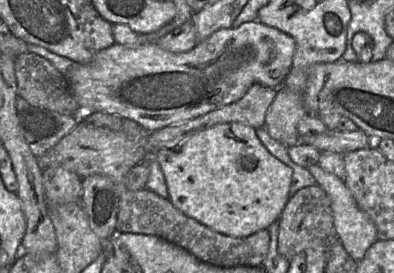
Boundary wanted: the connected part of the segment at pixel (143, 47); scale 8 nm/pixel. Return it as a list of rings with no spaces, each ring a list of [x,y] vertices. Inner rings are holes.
[[[254,20],[237,28],[217,30],[198,42],[193,49],[183,53],[166,51],[150,42],[124,45],[114,43],[97,52],[89,63],[74,63],[65,78],[81,112],[121,116],[138,123],[151,133],[236,102],[252,85],[279,88],[290,71],[294,53],[295,41],[290,35]]]

